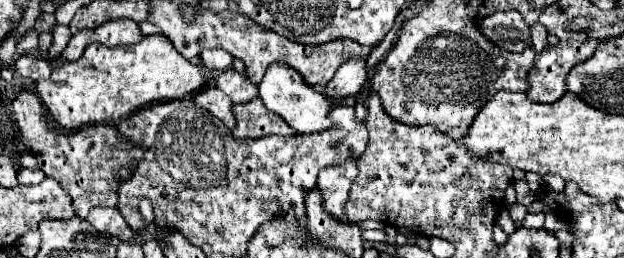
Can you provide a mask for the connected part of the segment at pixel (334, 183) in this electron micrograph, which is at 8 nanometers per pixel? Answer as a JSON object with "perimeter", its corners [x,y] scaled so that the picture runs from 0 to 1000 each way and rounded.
{"perimeter":[[[556,616],[556,632],[550,632],[550,640],[521,647],[508,678],[508,717],[511,717],[518,810],[527,833],[534,833],[543,864],[556,864],[556,872],[572,872],[572,864],[559,857],[559,841],[553,833],[559,725],[563,725],[569,678],[572,678],[569,616]]]}

